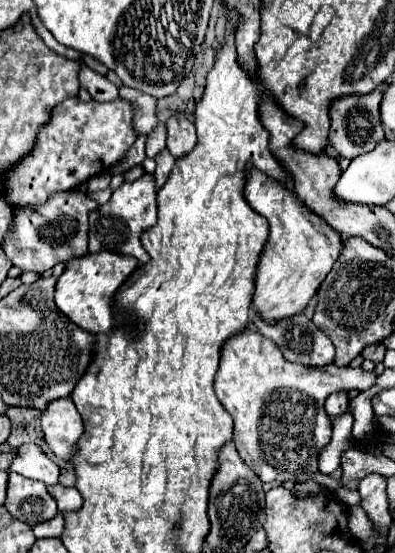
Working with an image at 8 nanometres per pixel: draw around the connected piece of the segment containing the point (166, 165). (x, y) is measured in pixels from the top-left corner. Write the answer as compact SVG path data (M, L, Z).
M168 149L162 151L162 153L156 157L156 173L154 173L154 179L156 179L156 187L158 187L158 189L162 189L162 185L166 183L168 175L170 175L170 171L172 171L172 167L174 167L174 163L176 163L176 159L168 153Z

